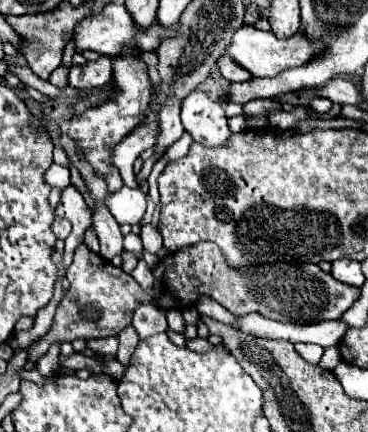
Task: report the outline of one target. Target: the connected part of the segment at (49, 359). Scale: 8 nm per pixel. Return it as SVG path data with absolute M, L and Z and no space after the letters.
M53 344L48 352L42 356L36 363L37 370L45 377L55 375L60 371L58 357L60 355L60 347L58 344Z

